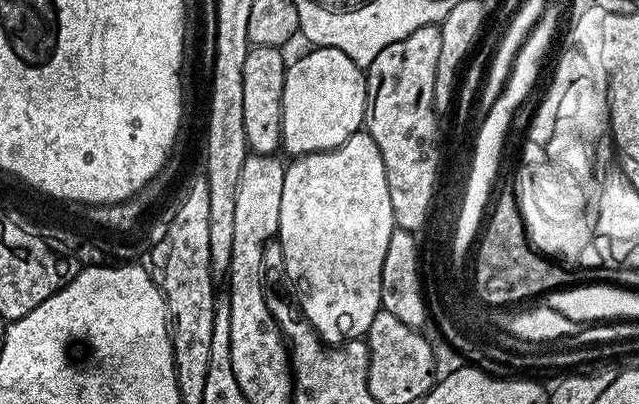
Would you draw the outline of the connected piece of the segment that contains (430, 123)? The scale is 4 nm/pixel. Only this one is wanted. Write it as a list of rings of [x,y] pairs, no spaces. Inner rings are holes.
[[[439,25],[423,26],[402,40],[394,40],[374,56],[374,64],[366,67],[368,79],[368,107],[364,113],[363,129],[378,144],[382,152],[382,164],[386,164],[386,188],[390,188],[390,208],[394,212],[397,227],[402,230],[423,231],[427,225],[424,210],[431,197],[432,178],[442,168],[440,162],[440,126],[434,106],[434,80],[438,67],[438,54],[442,47],[442,32]],[[417,194],[410,208],[410,196]]]

